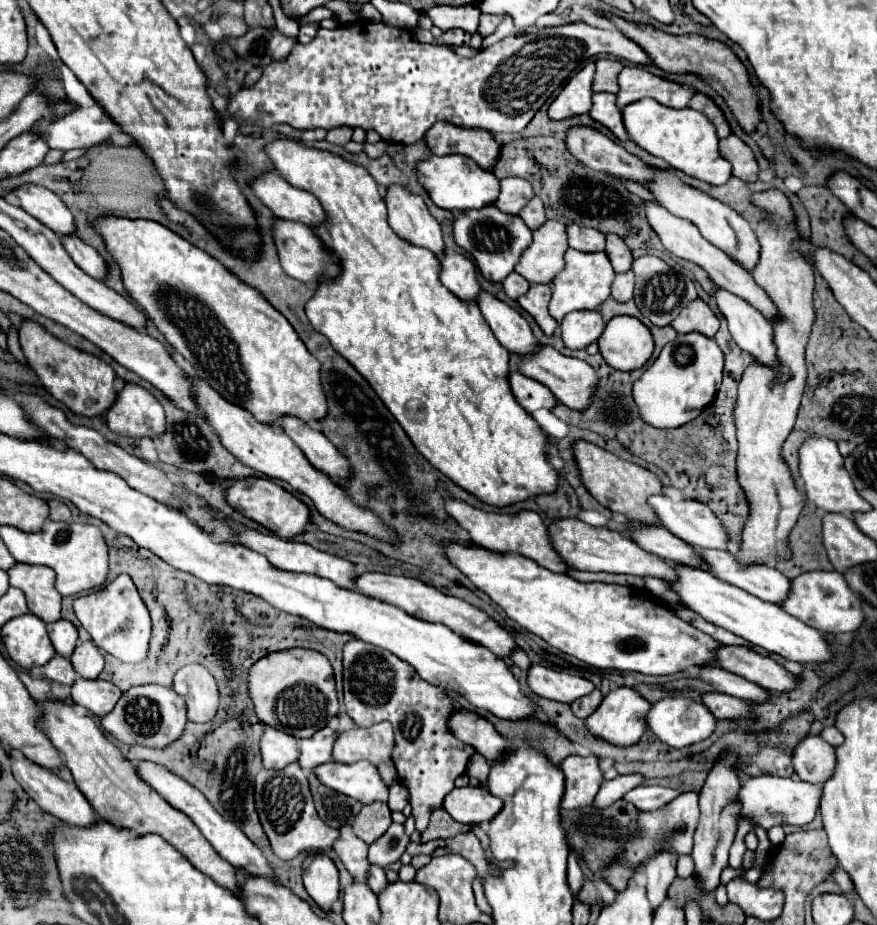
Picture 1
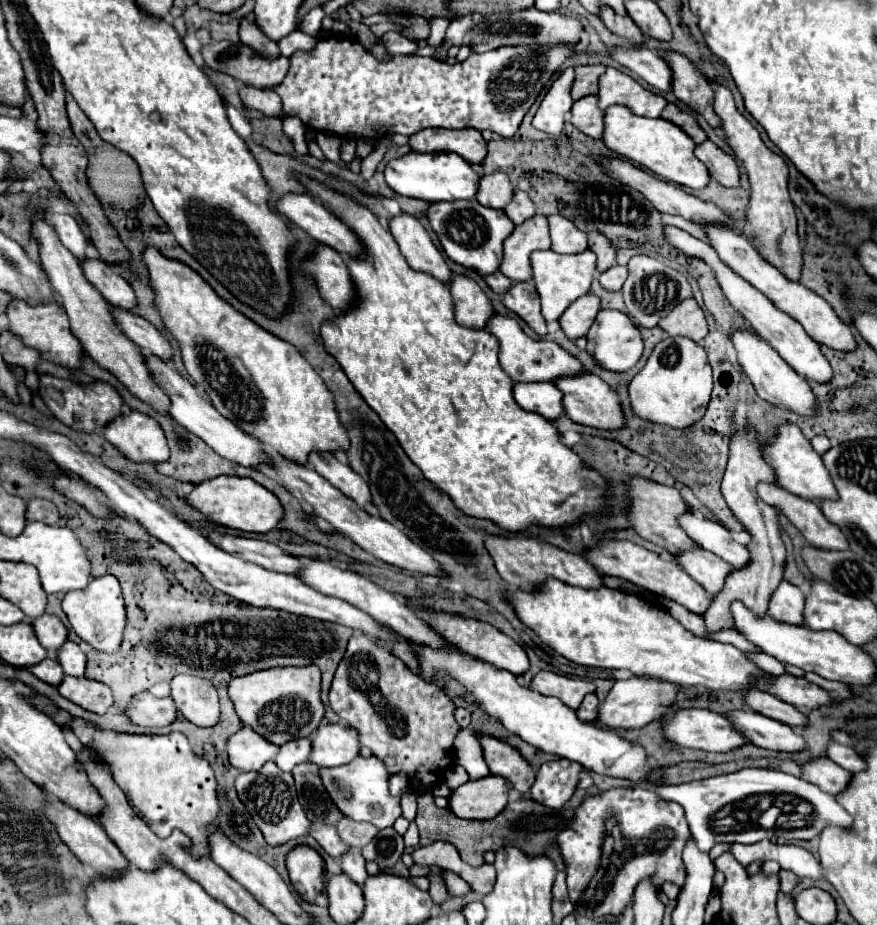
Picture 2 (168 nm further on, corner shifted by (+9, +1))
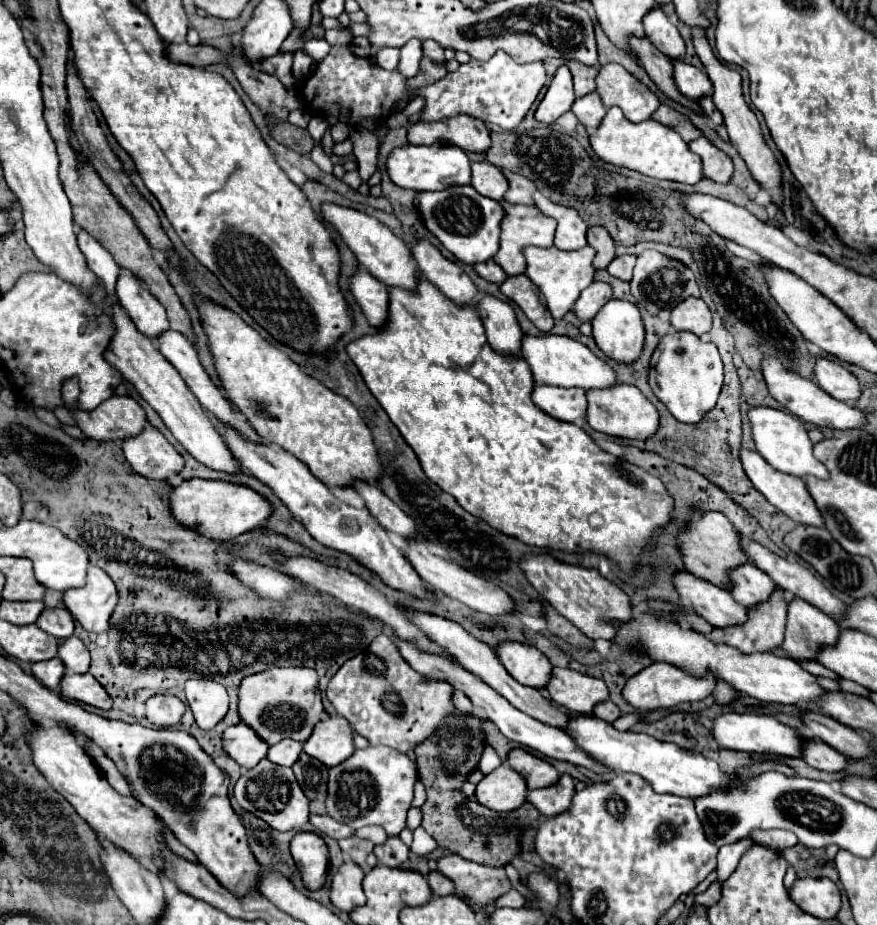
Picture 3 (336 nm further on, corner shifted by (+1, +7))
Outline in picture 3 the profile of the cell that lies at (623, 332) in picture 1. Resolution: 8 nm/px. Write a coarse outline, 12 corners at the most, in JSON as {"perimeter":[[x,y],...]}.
{"perimeter":[[610,299],[594,317],[606,357],[632,363],[644,347],[636,305]]}

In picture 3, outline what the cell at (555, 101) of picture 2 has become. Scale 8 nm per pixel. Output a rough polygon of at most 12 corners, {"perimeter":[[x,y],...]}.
{"perimeter":[[570,69],[556,71],[534,117],[554,123],[574,99]]}

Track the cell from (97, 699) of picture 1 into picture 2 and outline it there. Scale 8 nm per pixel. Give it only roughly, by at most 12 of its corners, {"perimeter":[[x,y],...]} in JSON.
{"perimeter":[[64,677],[62,697],[98,715],[114,705],[110,687]]}

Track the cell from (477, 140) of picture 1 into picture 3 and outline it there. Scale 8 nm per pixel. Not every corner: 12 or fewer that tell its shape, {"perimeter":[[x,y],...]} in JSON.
{"perimeter":[[454,117],[410,125],[414,145],[446,143],[476,153],[492,145],[486,123]]}

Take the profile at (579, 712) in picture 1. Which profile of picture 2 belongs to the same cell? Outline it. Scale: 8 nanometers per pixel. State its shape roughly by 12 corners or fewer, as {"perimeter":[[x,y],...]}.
{"perimeter":[[586,695],[576,715],[582,721],[598,721],[598,697]]}

